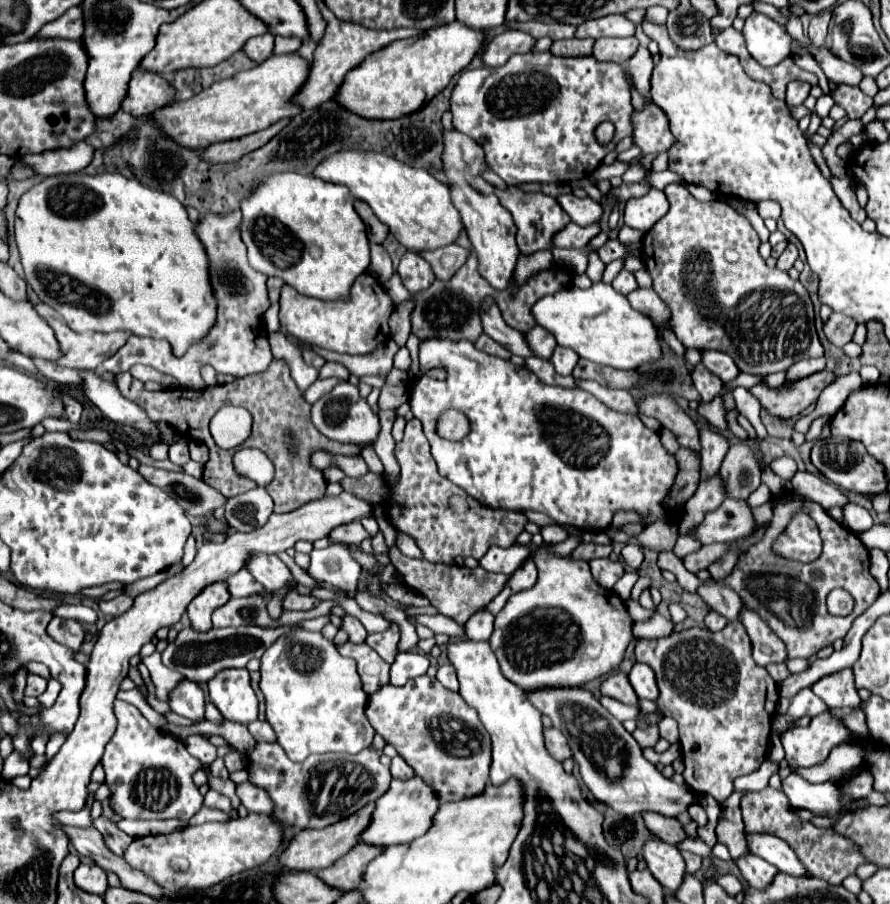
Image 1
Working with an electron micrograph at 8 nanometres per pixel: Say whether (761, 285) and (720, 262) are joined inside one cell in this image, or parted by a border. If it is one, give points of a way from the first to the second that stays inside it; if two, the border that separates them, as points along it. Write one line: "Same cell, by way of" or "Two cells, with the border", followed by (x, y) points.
Same cell, by way of (737, 269)

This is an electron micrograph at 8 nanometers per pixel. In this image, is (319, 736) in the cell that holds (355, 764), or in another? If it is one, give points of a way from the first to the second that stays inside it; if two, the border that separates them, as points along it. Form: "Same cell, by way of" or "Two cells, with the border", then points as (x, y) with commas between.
Two cells, with the border (277, 742), (284, 749), (286, 755), (295, 762), (305, 761), (313, 754), (337, 752), (356, 754), (372, 746)

